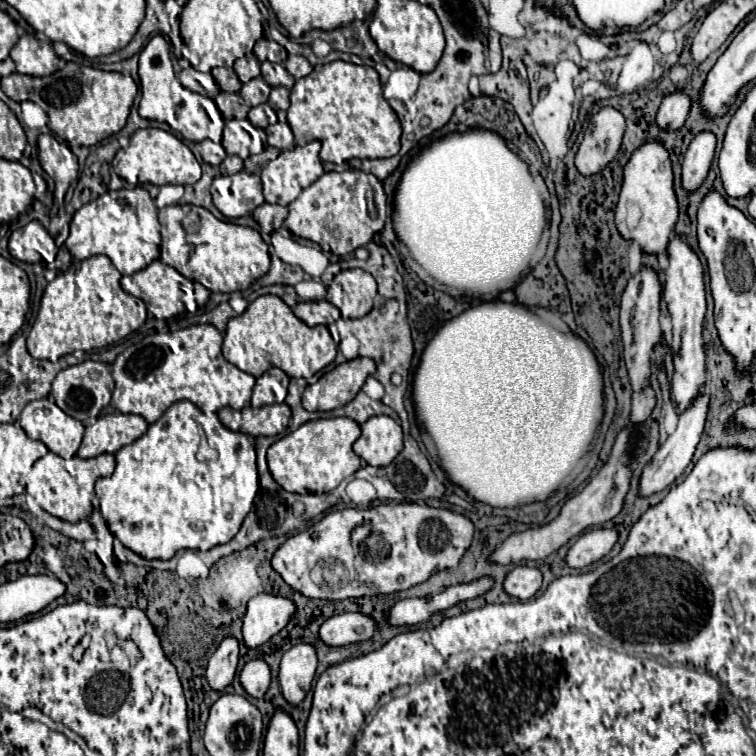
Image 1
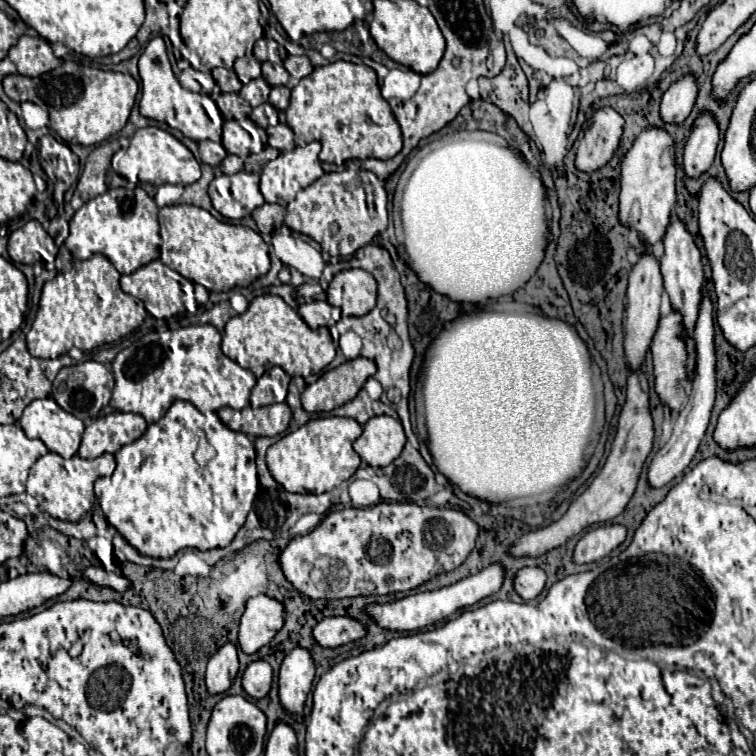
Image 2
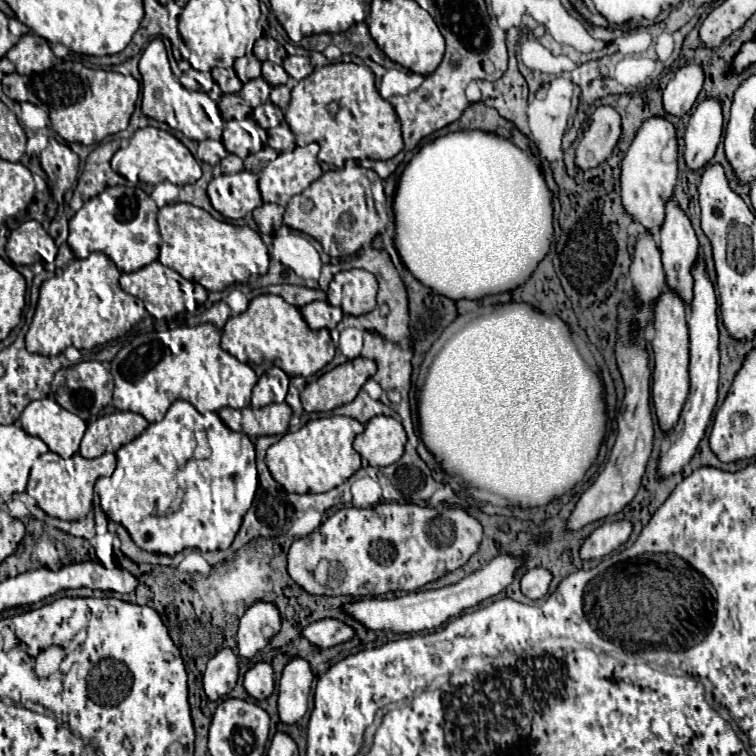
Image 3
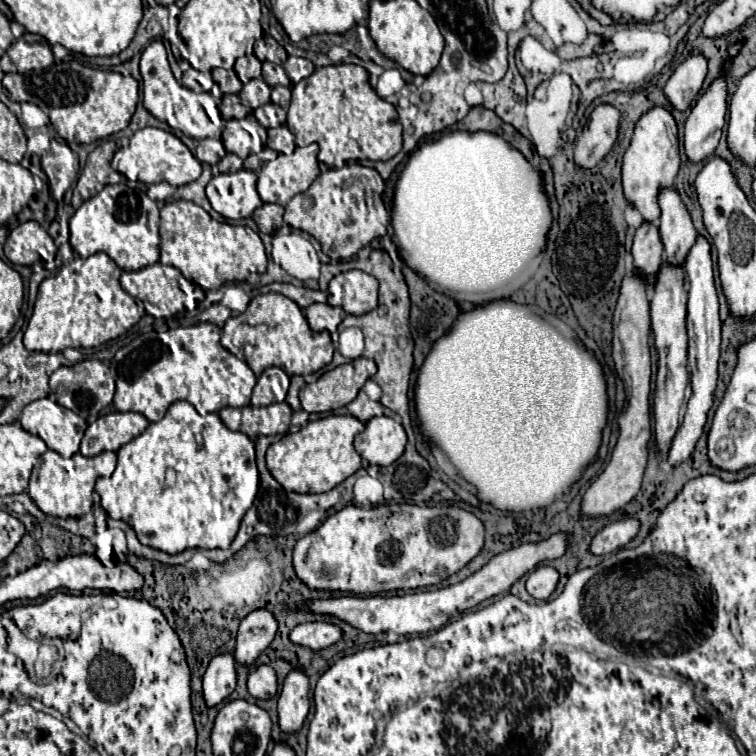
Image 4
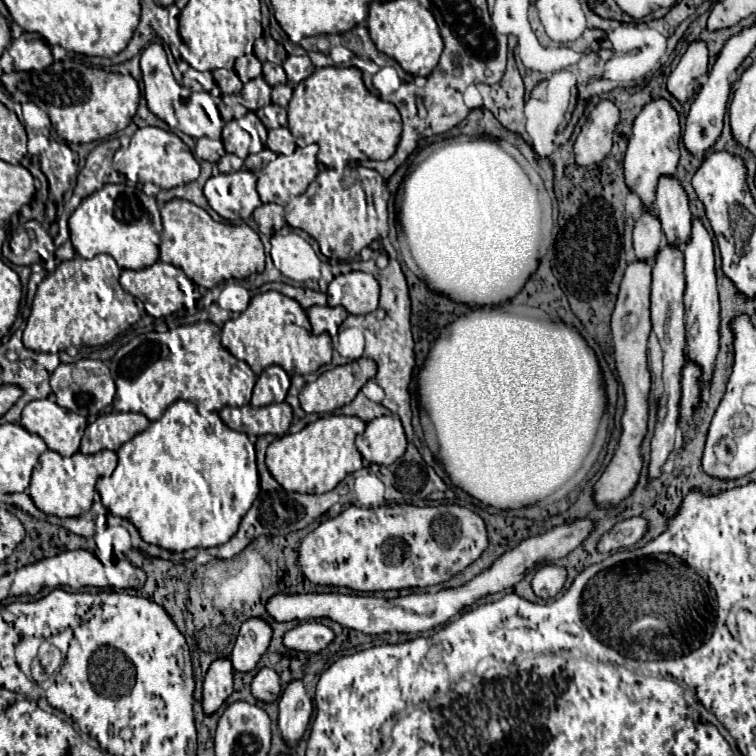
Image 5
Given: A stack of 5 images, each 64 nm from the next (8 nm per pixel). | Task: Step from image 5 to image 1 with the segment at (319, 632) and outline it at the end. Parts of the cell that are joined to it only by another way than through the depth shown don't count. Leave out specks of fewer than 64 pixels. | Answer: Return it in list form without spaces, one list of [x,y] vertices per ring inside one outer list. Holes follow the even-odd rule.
[[[344,612],[328,618],[320,626],[320,640],[328,646],[346,646],[370,640],[378,632],[374,618],[362,612]]]

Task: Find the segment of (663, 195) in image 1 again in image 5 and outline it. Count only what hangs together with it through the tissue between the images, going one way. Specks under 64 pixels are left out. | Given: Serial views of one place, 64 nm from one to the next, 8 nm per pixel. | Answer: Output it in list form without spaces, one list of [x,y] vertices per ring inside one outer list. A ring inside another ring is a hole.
[[[652,100],[642,108],[642,112],[634,120],[632,136],[628,142],[628,150],[624,156],[624,180],[626,186],[636,192],[642,200],[642,206],[648,212],[654,212],[654,200],[656,200],[656,184],[660,176],[674,176],[676,166],[680,160],[680,124],[678,114],[666,100]]]

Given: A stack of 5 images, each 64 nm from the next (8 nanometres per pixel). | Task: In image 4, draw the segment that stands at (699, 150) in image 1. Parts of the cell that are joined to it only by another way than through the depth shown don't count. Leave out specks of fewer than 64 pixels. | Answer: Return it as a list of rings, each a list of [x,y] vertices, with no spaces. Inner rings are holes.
[[[724,76],[714,80],[710,88],[696,100],[684,130],[684,150],[690,162],[710,158],[722,136],[726,114],[726,82]]]

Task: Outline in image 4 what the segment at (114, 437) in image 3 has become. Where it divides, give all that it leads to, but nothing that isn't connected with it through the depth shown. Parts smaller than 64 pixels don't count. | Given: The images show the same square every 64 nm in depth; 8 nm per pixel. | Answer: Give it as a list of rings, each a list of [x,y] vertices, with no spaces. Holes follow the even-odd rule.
[[[112,412],[92,422],[80,444],[82,456],[98,456],[100,452],[116,452],[122,444],[140,436],[150,422],[138,412]]]

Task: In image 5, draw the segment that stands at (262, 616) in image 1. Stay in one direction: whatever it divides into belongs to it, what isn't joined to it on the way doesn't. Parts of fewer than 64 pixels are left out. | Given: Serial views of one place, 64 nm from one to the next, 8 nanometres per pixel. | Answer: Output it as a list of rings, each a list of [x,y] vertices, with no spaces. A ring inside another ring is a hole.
[[[248,618],[236,638],[234,650],[230,654],[232,666],[238,672],[254,670],[260,656],[266,652],[272,640],[272,626],[262,618]]]

